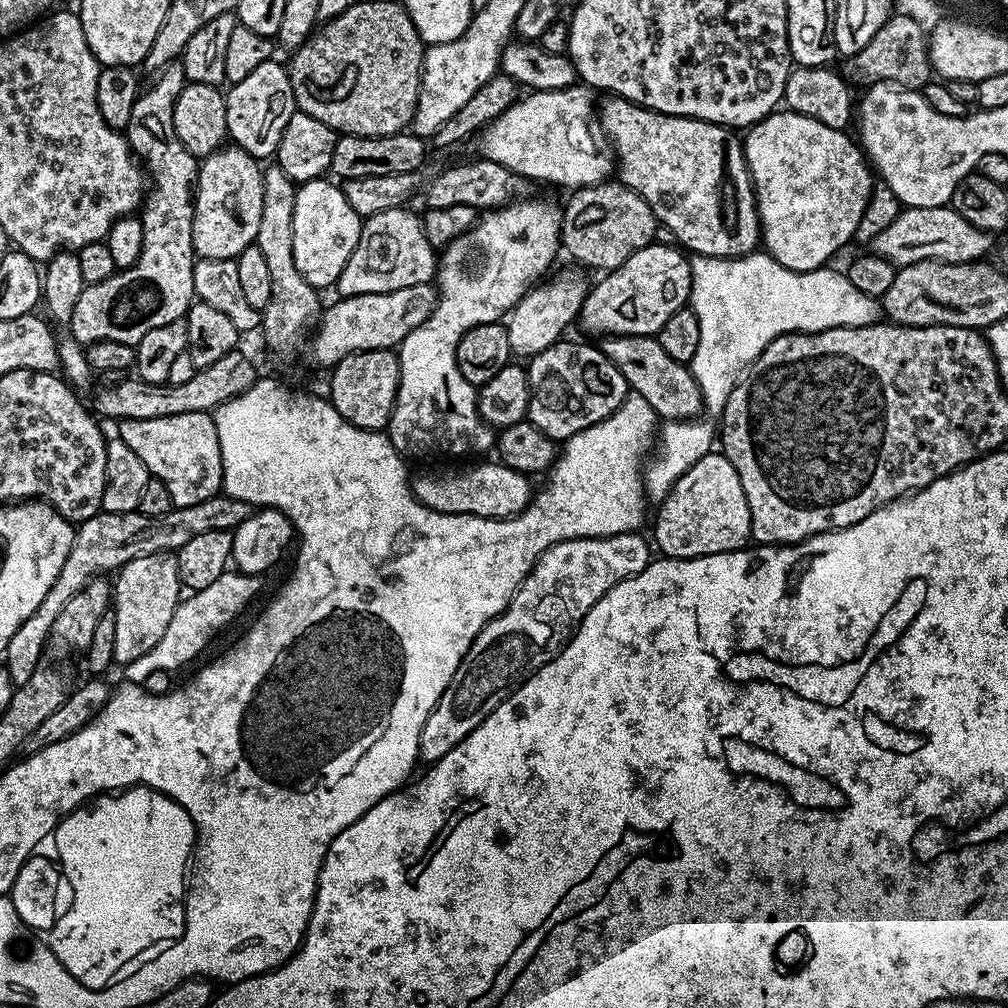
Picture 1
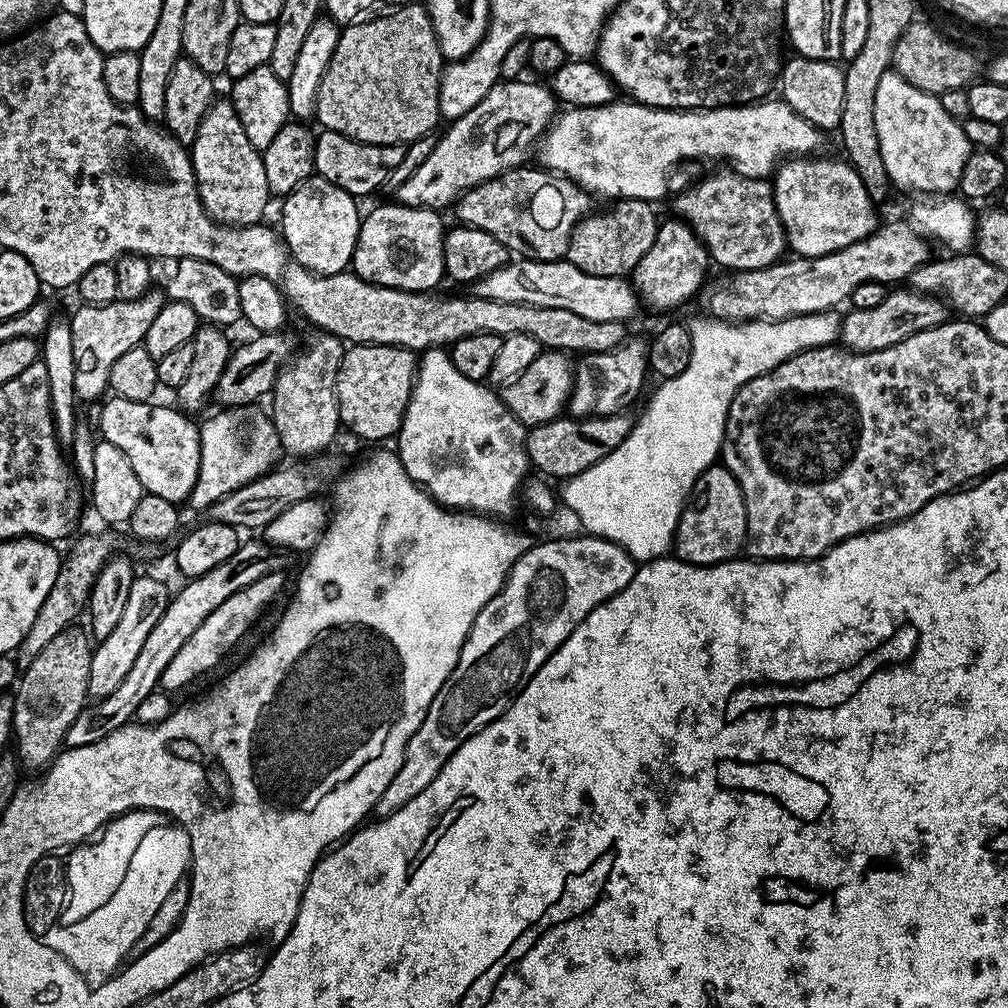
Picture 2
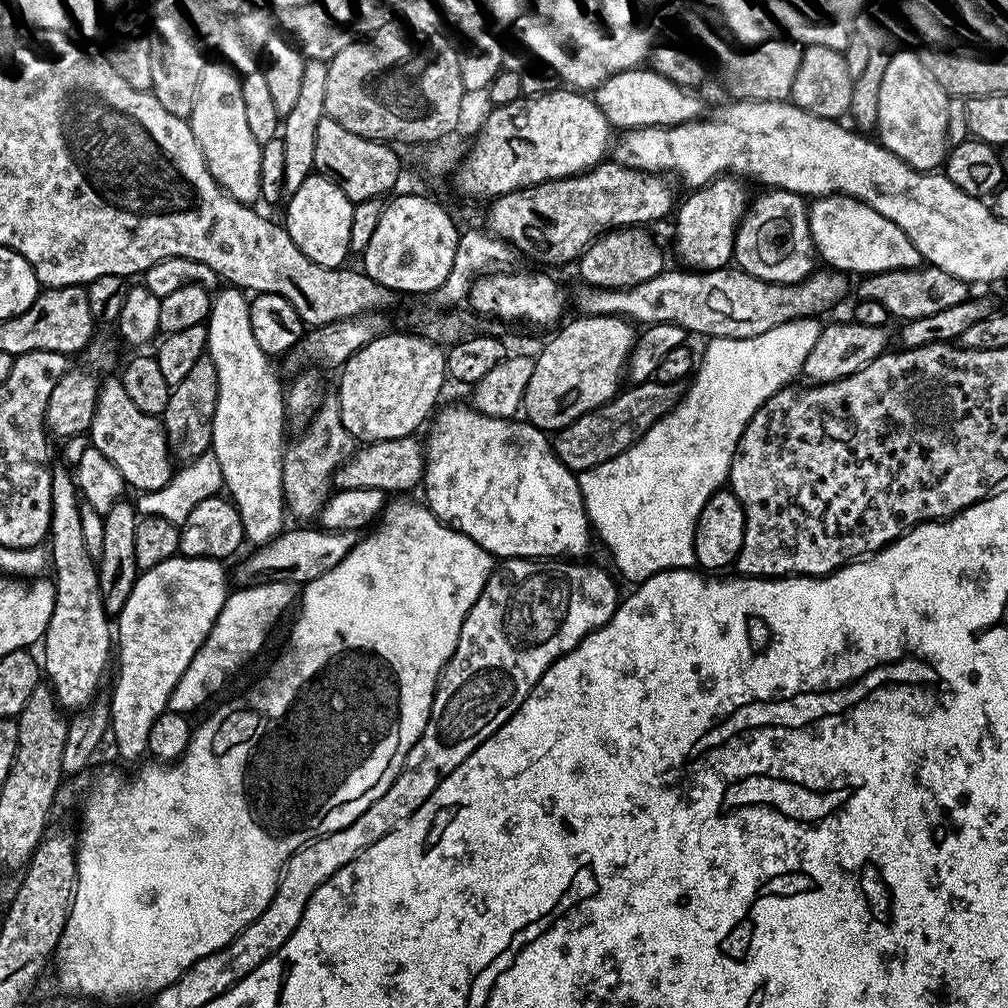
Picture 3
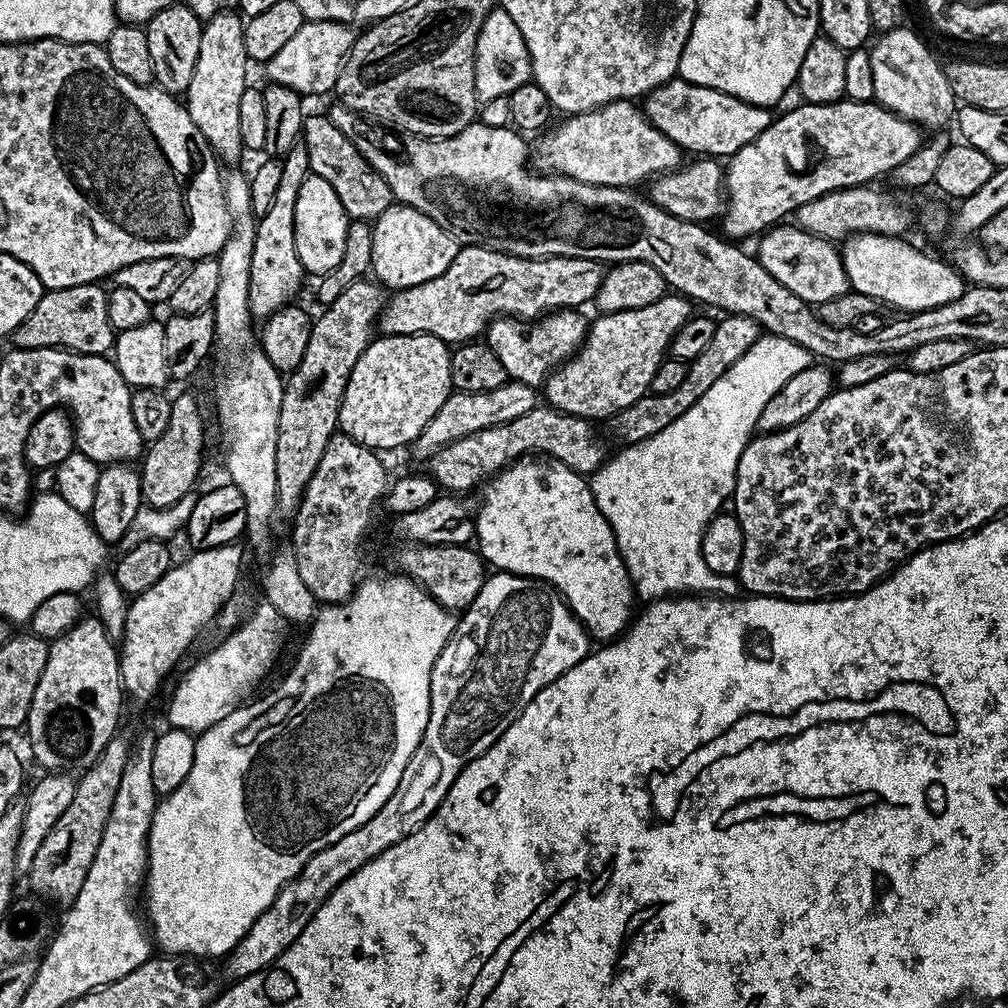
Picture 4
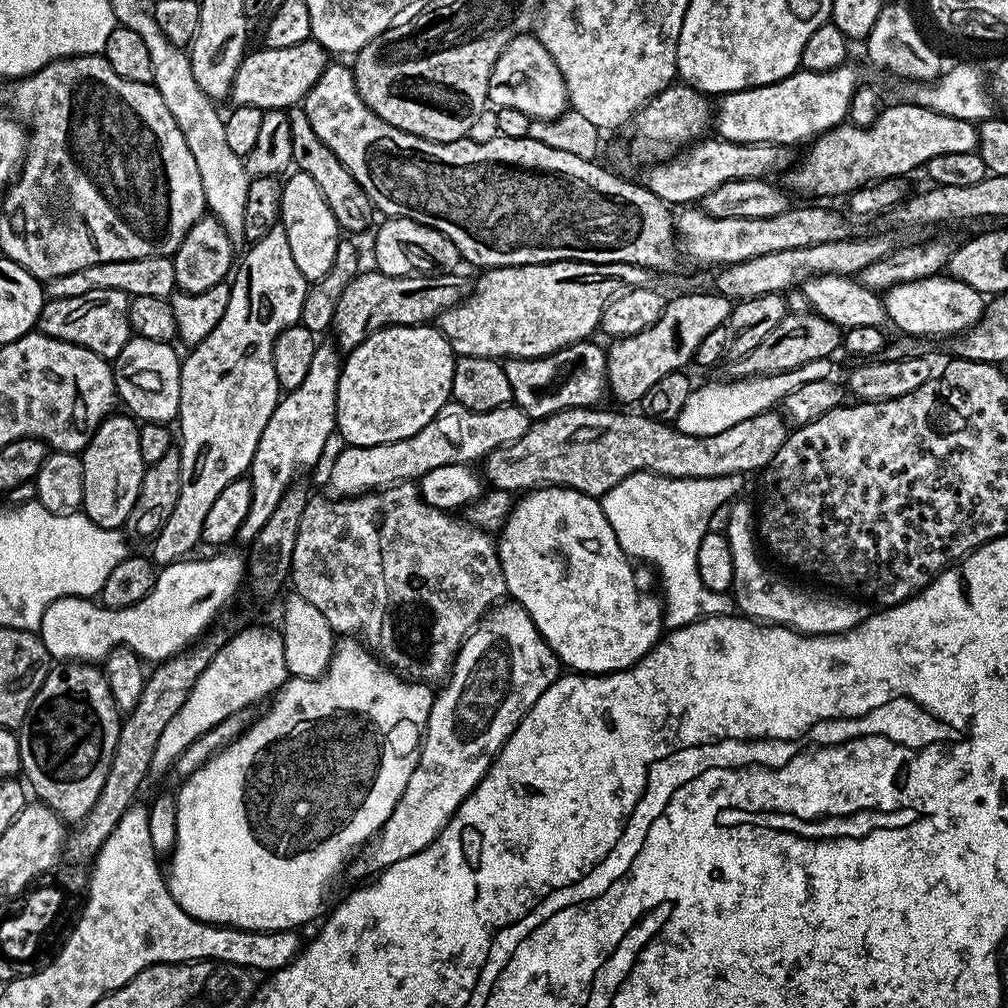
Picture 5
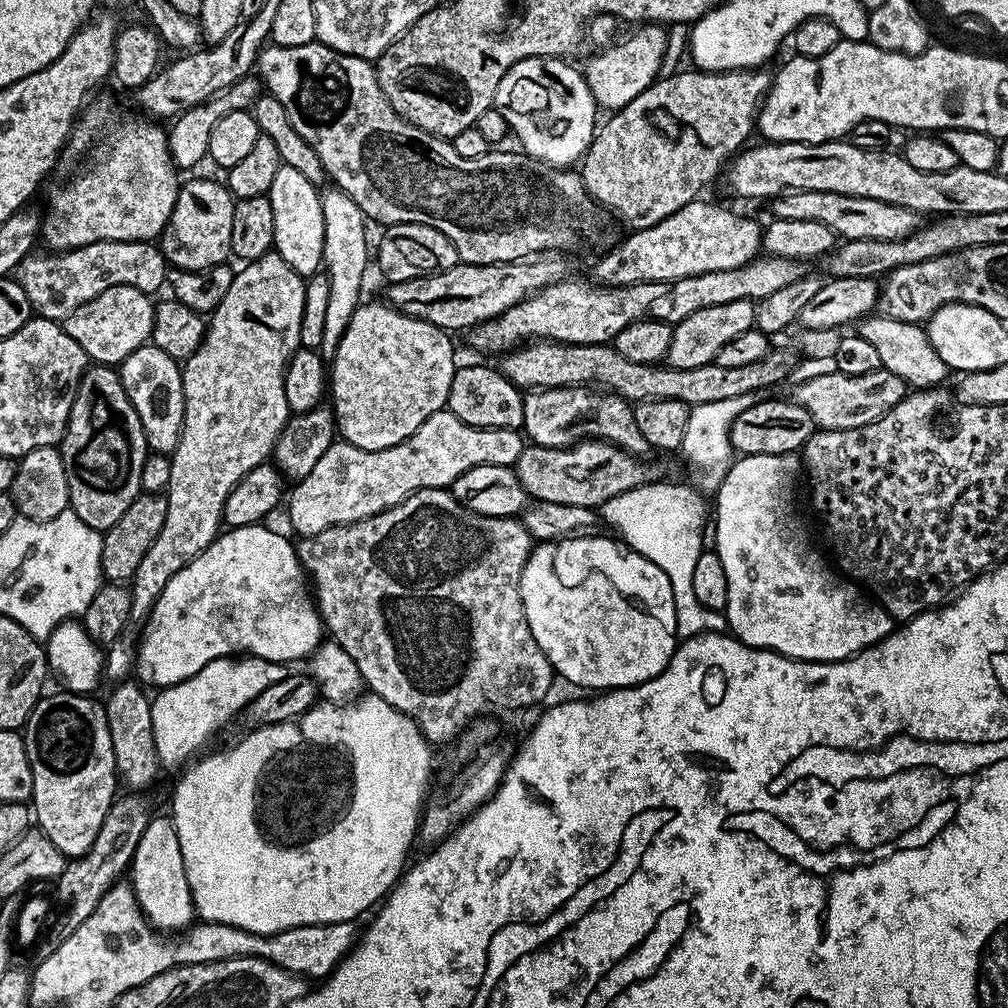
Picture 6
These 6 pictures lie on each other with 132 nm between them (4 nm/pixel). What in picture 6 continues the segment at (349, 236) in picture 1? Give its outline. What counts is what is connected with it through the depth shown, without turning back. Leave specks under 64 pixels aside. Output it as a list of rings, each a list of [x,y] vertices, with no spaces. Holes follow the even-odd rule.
[[[281,167],[274,177],[274,186],[267,194],[270,206],[274,206],[274,251],[305,278],[321,271],[324,262],[324,235],[326,226],[322,222],[321,193],[317,185],[306,182],[298,170]]]

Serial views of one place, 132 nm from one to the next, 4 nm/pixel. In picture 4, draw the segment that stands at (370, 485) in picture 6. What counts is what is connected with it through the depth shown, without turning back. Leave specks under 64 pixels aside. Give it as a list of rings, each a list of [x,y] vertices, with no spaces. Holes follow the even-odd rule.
[[[517,380],[498,386],[498,390],[482,394],[453,391],[452,395],[446,398],[446,402],[442,402],[442,410],[438,410],[438,414],[434,414],[430,422],[426,422],[426,426],[420,431],[420,437],[414,442],[414,449],[416,448],[417,454],[424,456],[423,458],[431,457],[432,453],[442,446],[458,438],[466,438],[466,434],[474,434],[478,430],[486,430],[502,422],[514,422],[514,418],[522,418],[522,414],[527,414],[529,410],[537,407],[537,389]]]

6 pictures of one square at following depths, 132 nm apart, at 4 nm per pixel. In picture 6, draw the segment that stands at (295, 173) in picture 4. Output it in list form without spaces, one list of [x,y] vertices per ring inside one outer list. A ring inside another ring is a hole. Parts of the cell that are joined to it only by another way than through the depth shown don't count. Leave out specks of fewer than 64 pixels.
[[[274,250],[262,254],[262,258],[247,261],[241,268],[244,269],[233,275],[226,298],[222,298],[220,305],[210,313],[200,348],[194,350],[194,354],[190,354],[190,358],[182,364],[184,425],[178,446],[170,454],[172,465],[166,489],[168,505],[162,534],[158,534],[154,546],[150,546],[146,558],[142,558],[130,581],[132,615],[136,618],[147,617],[166,582],[170,582],[182,566],[202,554],[202,550],[210,547],[220,535],[230,490],[243,476],[250,474],[254,466],[265,463],[275,453],[278,438],[290,419],[284,375],[290,358],[300,347],[306,280]]]

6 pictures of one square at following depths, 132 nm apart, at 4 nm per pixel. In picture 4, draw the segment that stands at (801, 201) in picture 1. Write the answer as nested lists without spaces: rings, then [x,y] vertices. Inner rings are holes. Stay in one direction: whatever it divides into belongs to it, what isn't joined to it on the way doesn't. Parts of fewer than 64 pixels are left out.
[[[861,232],[843,241],[844,269],[851,291],[866,294],[881,305],[889,304],[892,308],[901,308],[899,311],[904,314],[930,310],[934,306],[946,306],[948,302],[954,302],[963,294],[966,281],[949,261],[947,264],[936,256],[927,256],[906,241],[907,239],[899,236],[880,236],[876,232]]]

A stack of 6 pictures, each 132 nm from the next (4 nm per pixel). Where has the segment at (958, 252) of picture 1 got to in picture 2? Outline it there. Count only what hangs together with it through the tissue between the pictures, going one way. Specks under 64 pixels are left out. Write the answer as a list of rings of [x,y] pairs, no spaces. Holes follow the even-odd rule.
[[[881,223],[876,231],[866,238],[846,246],[842,250],[834,250],[830,254],[821,256],[796,256],[781,259],[769,268],[759,268],[749,272],[732,272],[725,280],[717,284],[709,283],[703,289],[704,308],[713,320],[726,320],[729,322],[747,322],[749,320],[785,320],[791,316],[805,316],[815,312],[831,312],[839,309],[839,304],[851,297],[854,286],[862,286],[862,282],[878,282],[896,286],[899,282],[907,281],[909,274],[918,270],[918,266],[927,264],[930,259],[928,253],[929,241],[921,236],[911,223],[884,224]]]

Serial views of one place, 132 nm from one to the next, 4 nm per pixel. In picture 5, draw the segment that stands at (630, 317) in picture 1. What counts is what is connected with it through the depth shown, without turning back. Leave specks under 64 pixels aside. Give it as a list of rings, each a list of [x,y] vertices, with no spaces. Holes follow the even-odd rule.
[[[899,103],[892,104],[889,108],[888,105],[881,107],[878,118],[870,126],[863,128],[845,122],[816,137],[807,145],[808,153],[804,156],[804,164],[797,163],[787,169],[787,187],[793,193],[801,192],[804,196],[840,196],[843,192],[851,194],[878,180],[907,177],[907,172],[912,172],[915,168],[923,169],[930,158],[938,158],[938,154],[966,154],[979,149],[980,129],[973,121],[954,118],[950,114],[938,114],[917,104]]]

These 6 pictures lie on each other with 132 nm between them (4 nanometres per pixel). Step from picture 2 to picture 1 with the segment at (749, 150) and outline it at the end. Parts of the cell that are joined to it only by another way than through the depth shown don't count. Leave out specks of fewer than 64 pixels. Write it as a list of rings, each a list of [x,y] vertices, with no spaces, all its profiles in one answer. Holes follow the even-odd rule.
[[[573,86],[571,88],[563,88],[562,90],[550,90],[549,92],[534,92],[529,91],[528,96],[525,98],[517,99],[515,104],[510,105],[502,115],[497,118],[487,128],[483,129],[482,135],[479,137],[480,148],[482,151],[483,159],[493,160],[498,162],[502,166],[506,166],[511,172],[516,172],[520,176],[523,176],[525,180],[529,182],[535,182],[535,180],[545,180],[548,184],[561,184],[562,187],[568,188],[567,190],[575,190],[577,188],[588,188],[592,184],[603,184],[613,175],[614,172],[614,160],[607,151],[600,152],[600,148],[596,145],[596,140],[592,137],[592,128],[594,132],[594,104],[592,108],[592,96],[594,96],[593,89],[587,86]]]

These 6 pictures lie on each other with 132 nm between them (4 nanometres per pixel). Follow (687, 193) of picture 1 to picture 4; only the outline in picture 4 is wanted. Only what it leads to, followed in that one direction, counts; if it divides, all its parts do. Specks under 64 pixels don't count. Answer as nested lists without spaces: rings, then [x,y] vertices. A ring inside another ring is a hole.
[[[781,222],[767,229],[759,240],[760,264],[766,266],[766,270],[770,270],[770,274],[774,274],[774,278],[778,278],[778,282],[782,282],[786,290],[794,290],[794,294],[798,294],[798,298],[802,298],[808,304],[818,306],[849,291],[844,257],[841,249],[833,241],[818,238],[792,222]]]

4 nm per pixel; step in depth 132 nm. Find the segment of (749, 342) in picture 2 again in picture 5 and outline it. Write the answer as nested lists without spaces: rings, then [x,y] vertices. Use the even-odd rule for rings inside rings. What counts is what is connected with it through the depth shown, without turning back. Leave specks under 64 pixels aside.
[[[831,359],[810,362],[789,372],[779,372],[773,376],[750,376],[746,380],[728,380],[724,384],[708,384],[699,389],[694,402],[682,406],[682,414],[674,422],[681,432],[691,436],[709,436],[722,430],[730,430],[737,422],[746,422],[758,414],[775,409],[785,396],[798,386],[815,380],[827,380],[833,375]],[[635,472],[630,474],[630,478],[618,482],[614,490],[602,497],[604,513],[622,550],[628,557],[651,566],[658,577],[659,587],[664,587],[662,624],[665,629],[684,628],[695,620],[705,620],[708,616],[731,616],[737,611],[735,599],[728,592],[711,592],[702,582],[698,574],[698,546],[710,531],[711,524],[708,523],[711,522],[712,515],[739,497],[736,495],[740,492],[740,482],[740,476],[671,480],[668,476],[659,476],[653,472]]]

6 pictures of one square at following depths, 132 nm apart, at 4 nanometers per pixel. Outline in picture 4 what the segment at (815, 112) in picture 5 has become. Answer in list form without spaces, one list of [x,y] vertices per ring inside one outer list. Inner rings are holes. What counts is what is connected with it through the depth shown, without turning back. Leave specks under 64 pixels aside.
[[[679,78],[667,80],[643,97],[642,111],[654,127],[662,130],[662,134],[666,134],[666,138],[673,140],[685,153],[696,152],[692,154],[699,154],[704,158],[731,158],[735,152],[742,150],[742,146],[754,142],[754,138],[758,138],[758,134],[762,134],[762,130],[766,130],[766,126],[770,126],[774,119],[768,108],[747,104],[725,92],[691,84]]]

